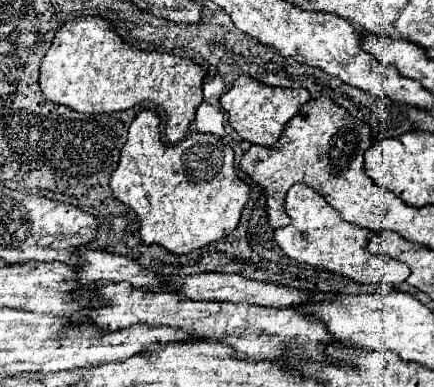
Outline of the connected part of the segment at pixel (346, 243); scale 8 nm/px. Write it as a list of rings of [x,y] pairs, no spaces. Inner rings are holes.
[[[294,184],[288,190],[286,196],[286,214],[290,216],[290,226],[278,228],[274,232],[276,244],[282,248],[284,254],[288,254],[296,262],[304,262],[310,266],[318,266],[330,272],[336,272],[340,276],[352,278],[360,284],[392,284],[398,286],[406,282],[410,268],[386,254],[372,254],[366,250],[370,230],[358,228],[350,222],[344,222],[340,212],[324,200],[316,190],[312,190],[308,184]]]

